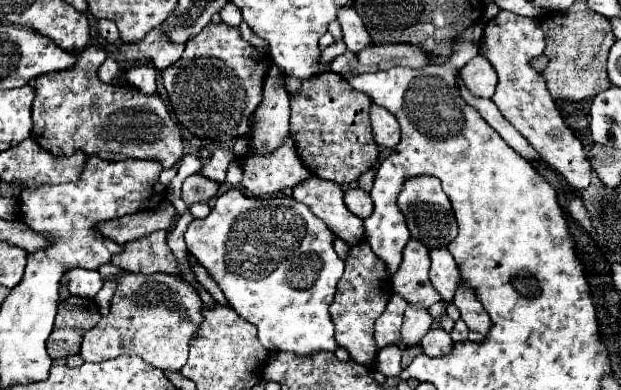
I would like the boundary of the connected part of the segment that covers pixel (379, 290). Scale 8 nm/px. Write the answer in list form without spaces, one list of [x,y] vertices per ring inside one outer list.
[[[357,242],[349,246],[349,256],[345,260],[345,274],[337,282],[335,300],[331,304],[331,318],[335,324],[335,340],[341,348],[351,354],[351,360],[373,370],[373,362],[377,356],[377,344],[373,338],[375,320],[383,314],[389,298],[393,296],[391,276],[385,268],[385,262],[377,258],[367,242]]]

